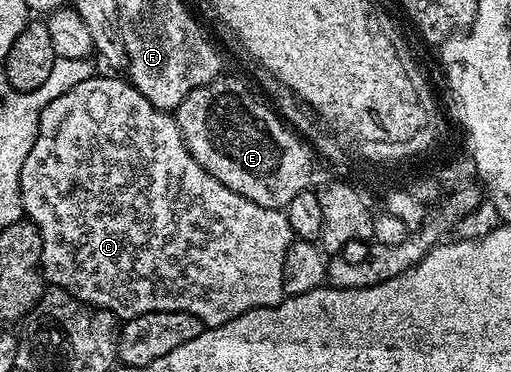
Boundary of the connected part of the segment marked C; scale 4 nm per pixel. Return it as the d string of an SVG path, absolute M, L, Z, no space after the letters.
M126 78L86 79L81 81L81 85L73 85L73 89L61 93L61 97L45 105L39 114L39 136L33 141L33 149L29 149L29 157L25 157L25 165L21 165L19 188L24 216L41 233L41 270L44 280L51 287L59 287L91 307L112 311L120 320L126 321L154 311L180 311L193 313L193 317L200 319L207 327L216 327L246 311L275 307L285 298L282 269L285 255L293 242L286 210L262 207L249 201L249 197L241 197L241 193L233 193L233 189L221 185L217 177L193 161L174 118L168 112L157 110Z

